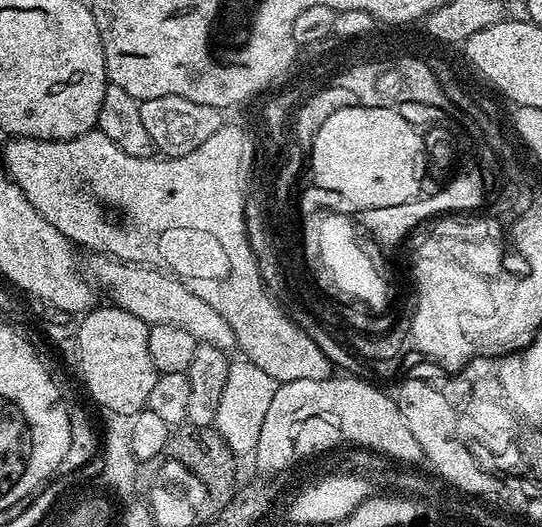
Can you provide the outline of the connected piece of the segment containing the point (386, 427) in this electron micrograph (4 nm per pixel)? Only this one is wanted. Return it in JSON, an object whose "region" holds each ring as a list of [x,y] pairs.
{"region":[[[331,377],[279,384],[268,405],[254,450],[254,458],[262,470],[276,473],[294,461],[306,459],[309,455],[318,457],[343,445],[363,448],[370,453],[379,451],[402,463],[414,463],[423,458],[416,437],[412,437],[412,429],[408,429],[408,421],[404,421],[397,402],[391,396],[389,399],[380,388],[362,379],[354,379],[358,377],[342,378],[346,379]]]}

